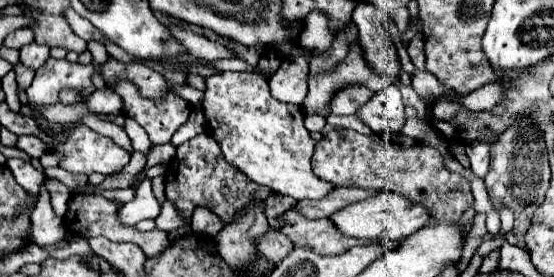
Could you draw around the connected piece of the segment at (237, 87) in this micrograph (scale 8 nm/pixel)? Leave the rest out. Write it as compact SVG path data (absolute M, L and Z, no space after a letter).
M233 71L207 77L203 105L205 117L209 119L209 133L221 145L225 159L243 171L251 181L265 185L275 193L289 195L295 201L317 201L335 189L335 185L319 179L311 171L315 141L303 125L305 115L301 107L273 99L269 83L263 77Z

